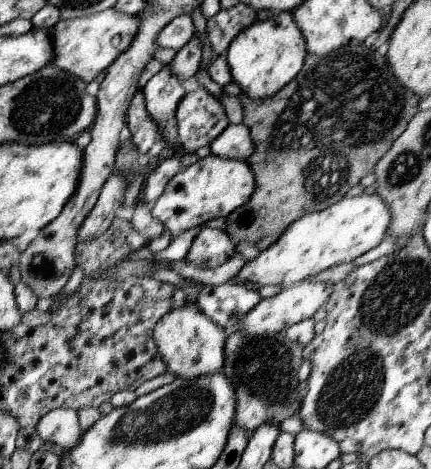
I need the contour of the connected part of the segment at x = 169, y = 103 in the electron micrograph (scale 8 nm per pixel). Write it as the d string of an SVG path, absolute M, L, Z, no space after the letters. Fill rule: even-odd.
M165 63L165 66L142 86L142 93L145 110L153 124L157 126L157 132L161 134L161 140L165 146L162 159L170 154L171 144L178 137L175 128L175 107L184 95L183 88L177 76L171 74L169 63Z

